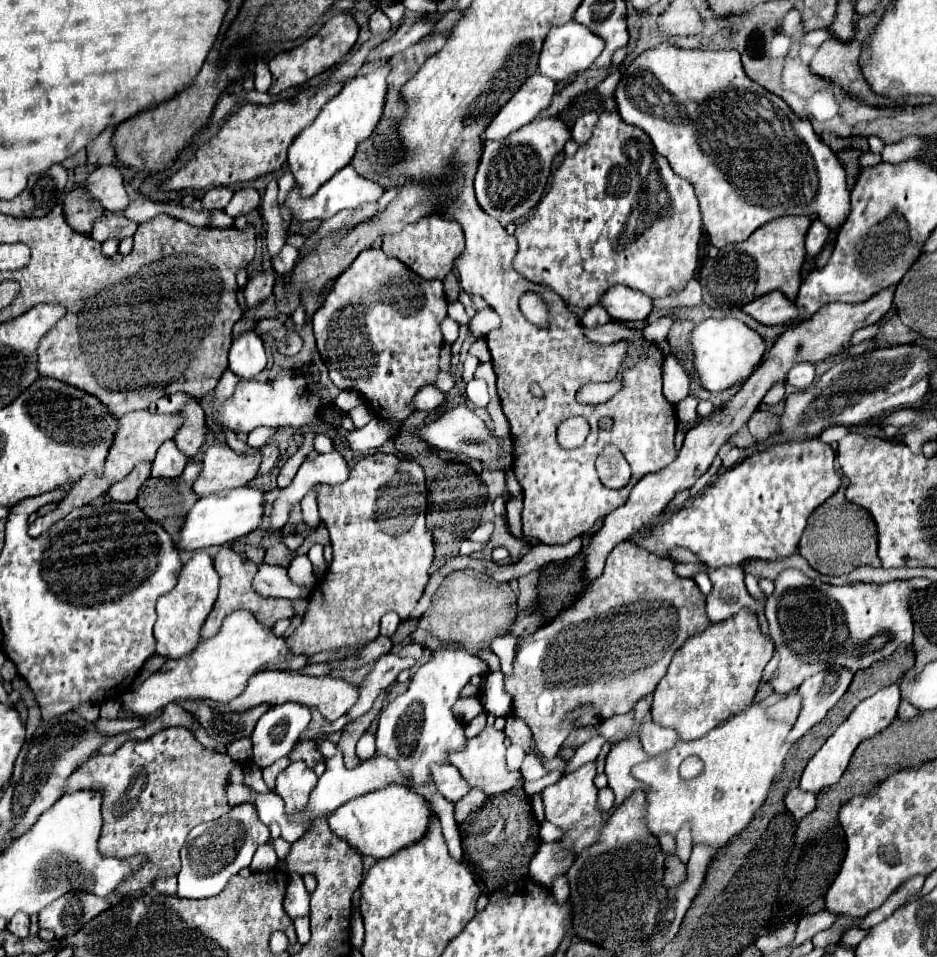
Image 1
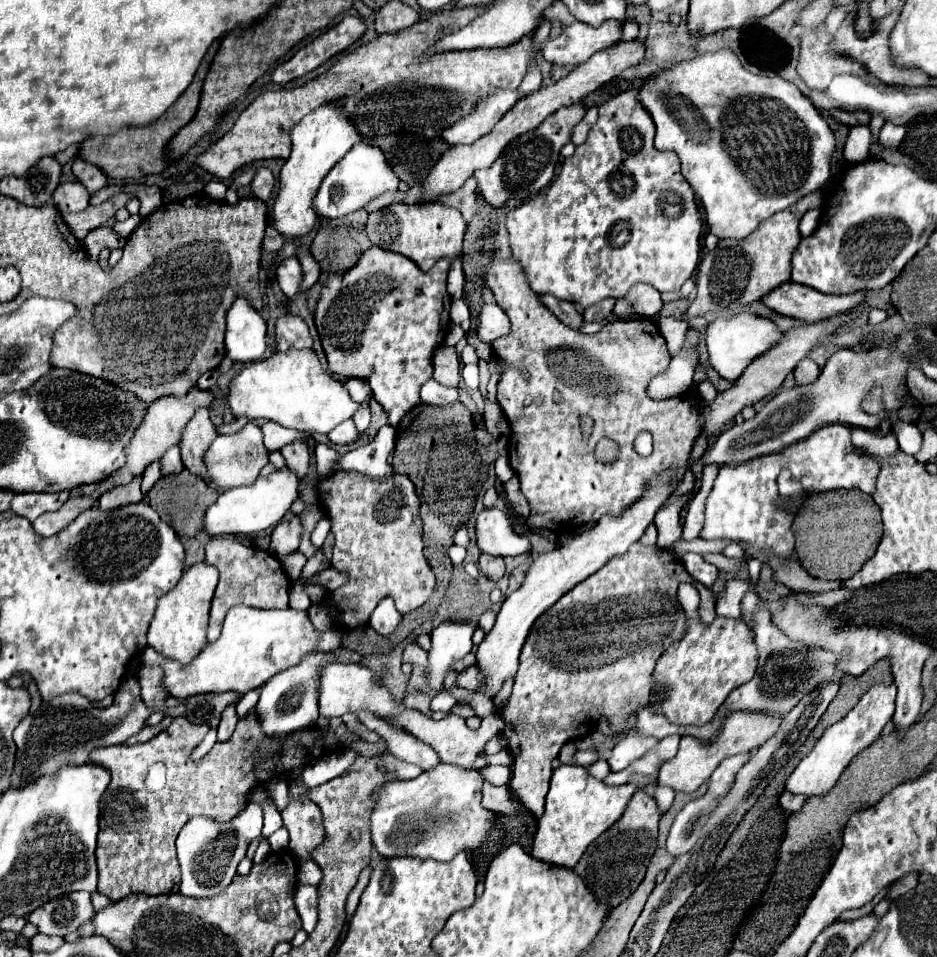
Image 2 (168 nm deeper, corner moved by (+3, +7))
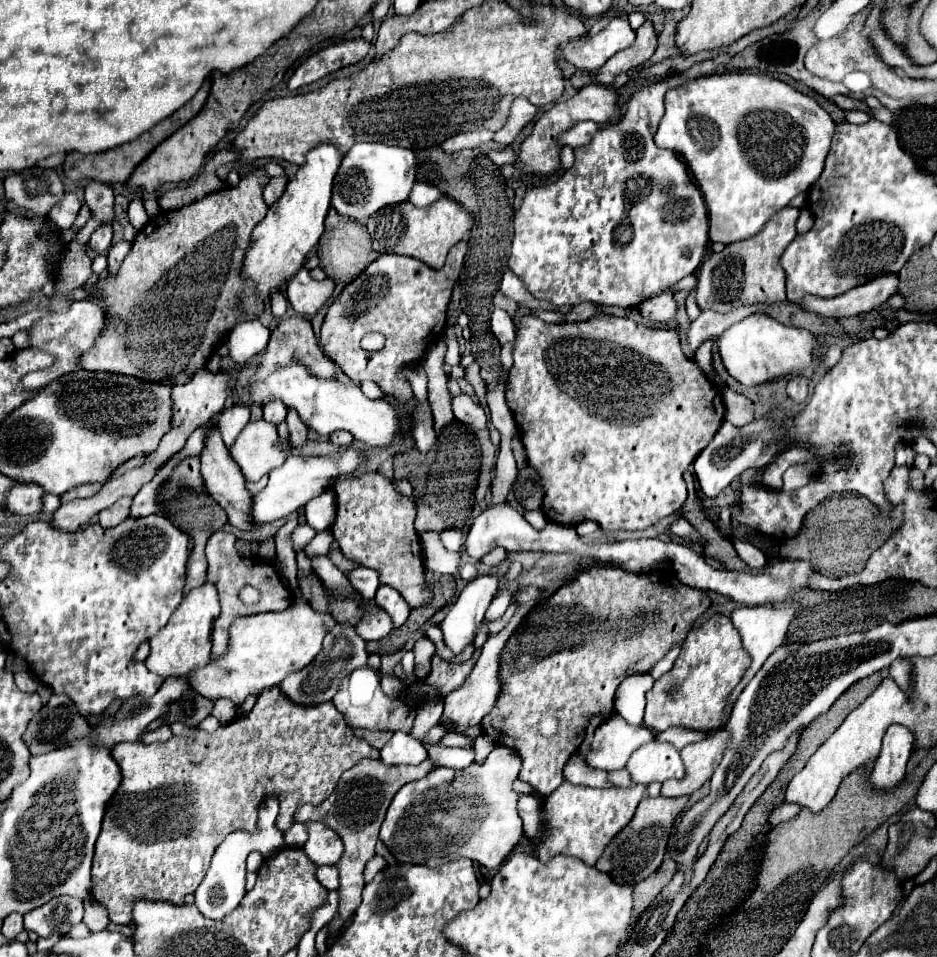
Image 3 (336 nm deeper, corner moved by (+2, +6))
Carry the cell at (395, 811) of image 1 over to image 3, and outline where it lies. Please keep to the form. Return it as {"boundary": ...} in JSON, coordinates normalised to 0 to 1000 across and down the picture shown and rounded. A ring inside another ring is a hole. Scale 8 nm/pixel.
{"boundary":[[[528,780],[515,798],[507,796],[496,805],[469,800],[460,805],[454,813],[432,819],[422,830],[413,846],[411,859],[407,863],[404,876],[411,880],[411,884],[426,901],[466,907],[488,897],[501,897],[518,907],[533,907],[558,874],[558,859],[552,848],[554,828],[547,825],[547,817],[552,815],[554,805],[556,805],[556,790],[552,790],[547,782],[543,784],[535,780]]]}

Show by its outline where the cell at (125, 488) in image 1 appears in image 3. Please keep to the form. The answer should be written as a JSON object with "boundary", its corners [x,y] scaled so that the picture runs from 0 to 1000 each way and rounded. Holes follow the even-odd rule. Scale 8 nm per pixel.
{"boundary":[[[129,520],[125,522],[118,531],[110,533],[106,537],[106,548],[112,552],[121,552],[125,548],[129,548],[136,539],[138,539],[138,531],[140,531],[140,520]]]}

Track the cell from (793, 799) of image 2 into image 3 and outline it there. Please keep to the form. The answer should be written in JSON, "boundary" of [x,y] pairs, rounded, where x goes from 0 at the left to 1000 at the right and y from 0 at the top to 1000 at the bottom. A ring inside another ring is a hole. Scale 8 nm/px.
{"boundary":[[[836,838],[834,842],[829,842],[825,848],[823,848],[823,853],[821,853],[821,861],[823,863],[829,863],[829,861],[834,861],[834,859],[842,859],[844,855],[848,855],[851,851],[853,851],[853,842],[851,840],[840,840],[840,838]]]}

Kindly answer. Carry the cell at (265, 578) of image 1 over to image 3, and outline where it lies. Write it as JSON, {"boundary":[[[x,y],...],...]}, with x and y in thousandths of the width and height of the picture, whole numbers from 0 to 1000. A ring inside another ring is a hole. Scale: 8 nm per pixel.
{"boundary":[[[383,591],[377,598],[372,598],[370,604],[372,604],[375,612],[387,621],[390,627],[396,627],[400,623],[400,617],[404,612],[404,598],[390,594],[390,591]]]}

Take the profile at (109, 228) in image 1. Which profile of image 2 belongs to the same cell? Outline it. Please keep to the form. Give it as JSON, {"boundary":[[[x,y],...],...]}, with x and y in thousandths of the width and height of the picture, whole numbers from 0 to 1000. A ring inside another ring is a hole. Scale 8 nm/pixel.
{"boundary":[[[105,237],[105,239],[100,239],[98,243],[92,246],[90,260],[92,260],[92,264],[96,264],[98,271],[105,271],[107,260],[111,260],[111,258],[115,258],[115,260],[132,258],[132,254],[134,254],[134,250],[128,248],[120,237]]]}

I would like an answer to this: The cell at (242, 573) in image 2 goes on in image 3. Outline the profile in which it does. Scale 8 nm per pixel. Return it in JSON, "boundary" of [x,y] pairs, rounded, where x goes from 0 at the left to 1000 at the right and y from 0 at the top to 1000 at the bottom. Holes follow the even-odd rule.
{"boundary":[[[229,556],[223,566],[221,566],[221,585],[223,585],[223,596],[221,596],[221,608],[229,610],[229,614],[234,617],[234,627],[236,627],[236,642],[229,648],[227,654],[227,685],[234,688],[242,681],[242,671],[244,671],[244,654],[249,652],[251,646],[255,644],[268,644],[268,642],[279,642],[279,639],[296,639],[296,637],[304,637],[311,633],[313,623],[308,619],[308,614],[300,608],[298,598],[293,596],[291,589],[279,585],[279,583],[259,583],[253,573],[251,573],[251,560],[247,556]],[[259,612],[270,612],[279,619],[279,629],[261,635],[261,631],[253,625],[255,617]]]}

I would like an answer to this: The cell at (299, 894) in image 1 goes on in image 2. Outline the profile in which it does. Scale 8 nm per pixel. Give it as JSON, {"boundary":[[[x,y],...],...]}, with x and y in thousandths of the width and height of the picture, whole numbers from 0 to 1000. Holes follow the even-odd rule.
{"boundary":[[[318,925],[316,931],[314,931],[314,946],[316,946],[316,952],[322,960],[322,969],[324,973],[333,975],[335,969],[337,969],[337,962],[339,962],[339,954],[337,954],[337,927],[333,925]]]}

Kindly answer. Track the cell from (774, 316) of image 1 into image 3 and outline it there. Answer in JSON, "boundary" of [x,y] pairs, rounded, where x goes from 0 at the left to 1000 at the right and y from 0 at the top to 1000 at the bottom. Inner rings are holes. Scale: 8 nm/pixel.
{"boundary":[[[938,288],[936,293],[930,293],[919,301],[910,301],[889,313],[863,309],[855,316],[855,320],[861,326],[874,328],[874,330],[889,330],[889,332],[917,330],[919,326],[938,322],[953,307],[957,307],[957,303],[959,303],[959,288]]]}

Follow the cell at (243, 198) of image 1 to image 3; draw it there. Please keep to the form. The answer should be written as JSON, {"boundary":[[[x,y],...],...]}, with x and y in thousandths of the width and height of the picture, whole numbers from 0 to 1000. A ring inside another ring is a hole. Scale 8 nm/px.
{"boundary":[[[306,184],[289,186],[289,188],[287,188],[287,192],[285,192],[285,194],[283,194],[283,199],[281,199],[281,207],[283,207],[285,215],[293,213],[293,211],[302,205],[302,201],[304,201],[304,196],[306,196],[306,190],[308,190],[308,186],[306,186]]]}

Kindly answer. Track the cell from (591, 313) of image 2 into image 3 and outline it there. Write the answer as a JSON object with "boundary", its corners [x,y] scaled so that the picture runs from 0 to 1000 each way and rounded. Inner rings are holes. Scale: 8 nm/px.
{"boundary":[[[620,316],[620,318],[612,320],[612,322],[603,328],[603,334],[601,334],[601,336],[624,336],[624,334],[629,334],[635,326],[637,326],[637,322],[635,322],[631,316]]]}

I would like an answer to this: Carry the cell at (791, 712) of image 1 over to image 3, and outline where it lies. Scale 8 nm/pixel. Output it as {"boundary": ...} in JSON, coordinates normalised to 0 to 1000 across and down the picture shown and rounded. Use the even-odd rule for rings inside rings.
{"boundary":[[[769,761],[757,767],[752,773],[731,780],[727,784],[727,792],[731,798],[731,813],[708,817],[705,830],[723,834],[723,832],[735,832],[737,828],[748,823],[759,813],[765,798],[769,796],[776,775],[778,767]]]}

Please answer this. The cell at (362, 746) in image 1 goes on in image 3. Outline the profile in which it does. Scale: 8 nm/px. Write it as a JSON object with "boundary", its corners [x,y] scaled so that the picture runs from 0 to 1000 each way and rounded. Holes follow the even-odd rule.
{"boundary":[[[287,834],[279,846],[276,846],[276,869],[274,871],[264,871],[264,869],[249,869],[240,876],[240,880],[229,888],[225,905],[217,917],[217,922],[212,924],[210,932],[208,932],[208,947],[215,951],[215,955],[223,957],[223,959],[238,959],[240,955],[249,953],[257,938],[261,936],[261,897],[266,890],[274,888],[279,890],[283,897],[287,897],[287,892],[296,892],[296,888],[304,886],[304,876],[302,869],[293,865],[293,855],[298,851],[298,840],[293,834]]]}

